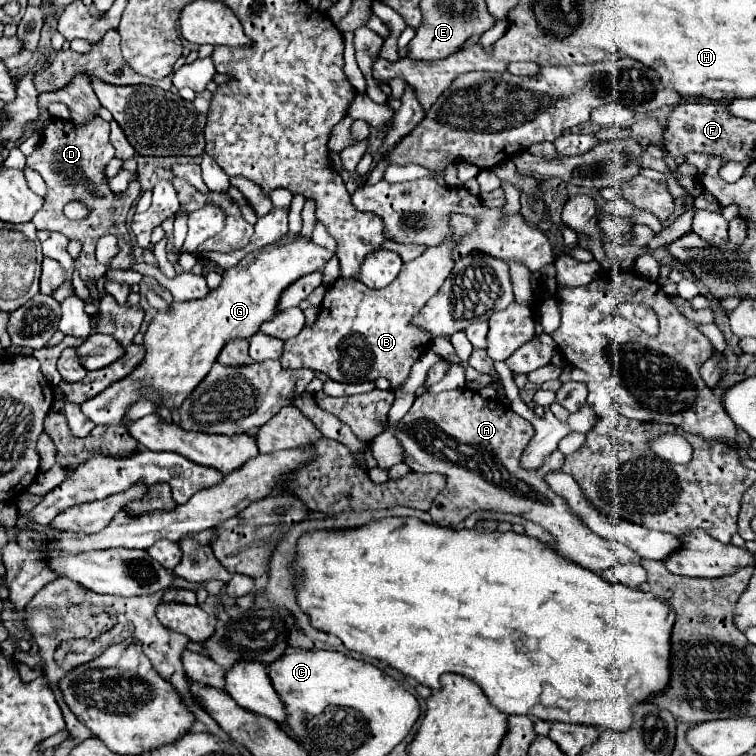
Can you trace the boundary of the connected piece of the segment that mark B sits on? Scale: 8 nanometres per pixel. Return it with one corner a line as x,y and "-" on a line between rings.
451,239
441,247
427,249
421,257
403,263
397,279
383,289
369,289
357,279
337,279
325,293
319,317
313,327
285,341
281,357
283,367
311,367
339,383
365,383
385,377
391,383
395,400
388,413
389,429
373,439
371,449
377,461
391,461
391,467
403,461
403,449
395,439
393,425
412,407
416,396
401,391
411,365
421,357
431,337
409,325
411,317
431,299
453,269

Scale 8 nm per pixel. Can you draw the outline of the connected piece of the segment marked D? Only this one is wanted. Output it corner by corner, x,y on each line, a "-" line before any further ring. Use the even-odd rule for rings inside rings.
97,117
95,121
91,121
83,127
77,127
73,121
53,119
49,123
49,127
45,129
37,149
27,157
27,167
37,171
47,183
45,203
43,203
41,211
33,217
33,223
37,229
59,231
67,239
77,239
81,243
81,253
79,253
75,265
77,265
83,281
99,279
109,271
109,267
99,265
95,259
95,243
103,235
109,235
109,233
115,235
119,239
119,247
121,247
121,253
111,261
111,269
127,271
135,263
133,245
131,245
131,237
127,233
125,217
127,217
133,201
139,197
141,187
137,181
133,181
125,193
121,193
121,195
111,193
107,179
103,175
103,169
113,157
115,157
115,149
109,143
109,123
103,121
101,117
-
73,199
83,201
91,209
91,215
87,219
69,221
63,215
63,207

